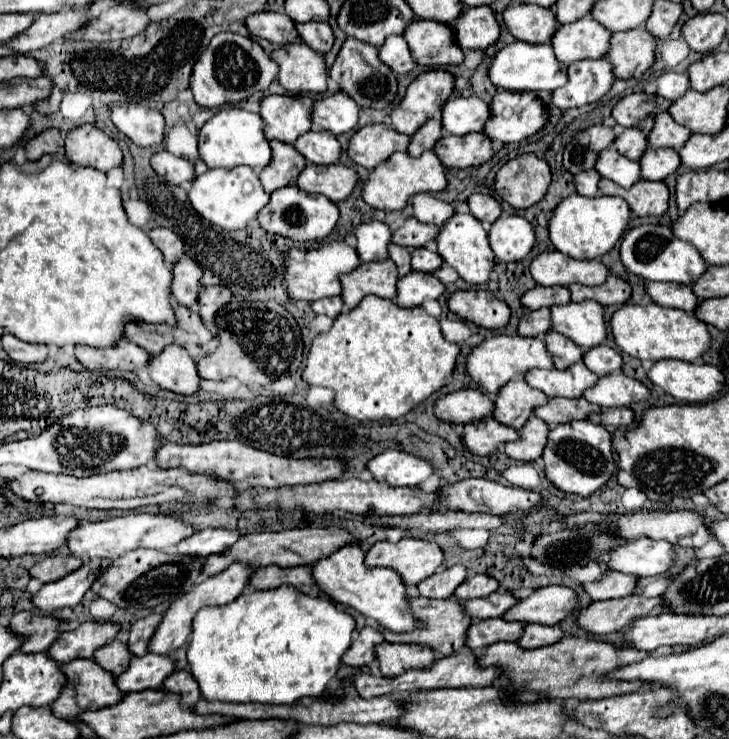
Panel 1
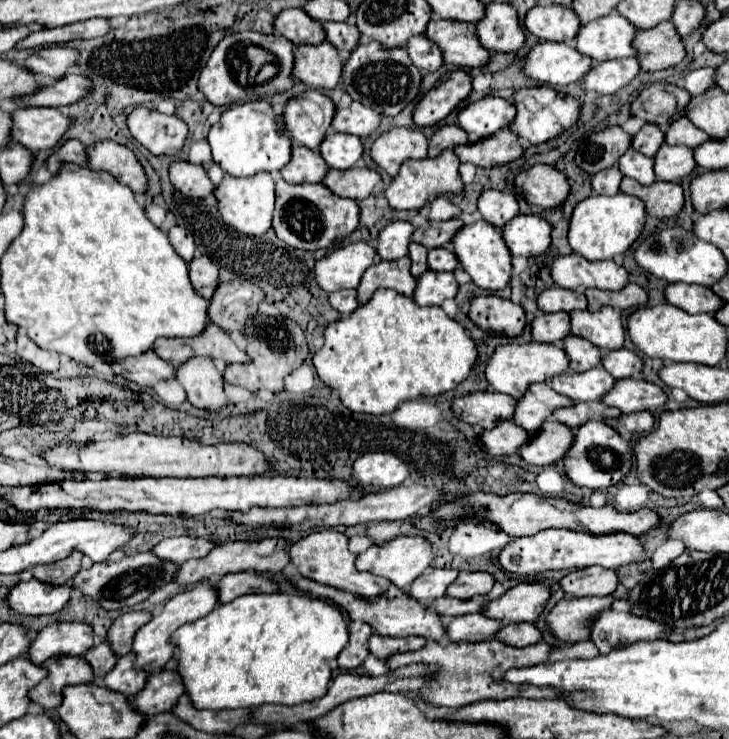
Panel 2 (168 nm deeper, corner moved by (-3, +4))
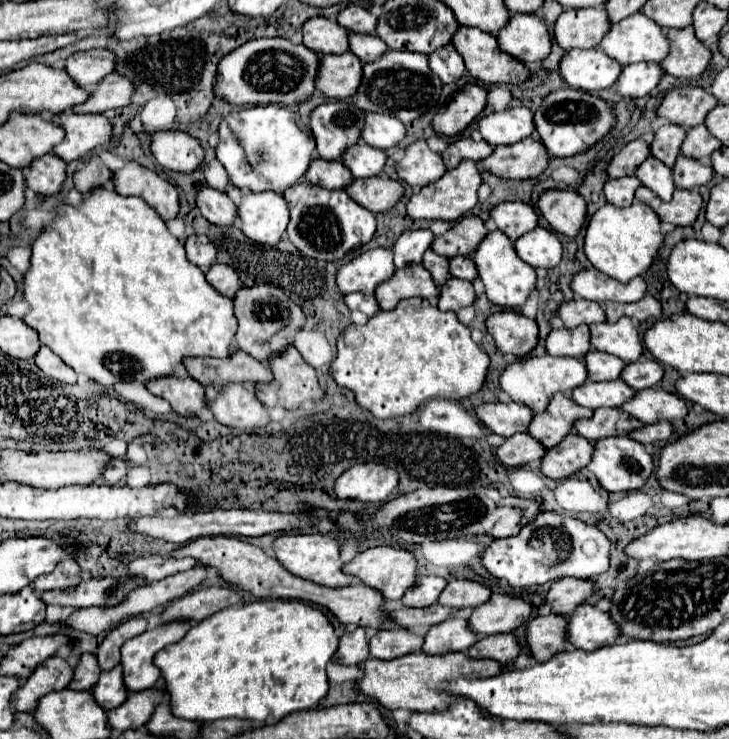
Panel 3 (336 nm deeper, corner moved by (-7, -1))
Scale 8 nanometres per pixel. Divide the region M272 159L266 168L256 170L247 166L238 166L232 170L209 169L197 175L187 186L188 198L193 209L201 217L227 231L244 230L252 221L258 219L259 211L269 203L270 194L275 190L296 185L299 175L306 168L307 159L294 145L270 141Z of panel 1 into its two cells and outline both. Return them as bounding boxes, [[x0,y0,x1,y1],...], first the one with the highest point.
[[258,141,307,195],[187,166,270,231]]

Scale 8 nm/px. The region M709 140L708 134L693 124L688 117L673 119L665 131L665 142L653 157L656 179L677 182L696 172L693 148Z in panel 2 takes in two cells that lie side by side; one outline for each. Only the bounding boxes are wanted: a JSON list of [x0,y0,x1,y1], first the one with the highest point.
[[665,116,709,149],[653,144,697,182]]

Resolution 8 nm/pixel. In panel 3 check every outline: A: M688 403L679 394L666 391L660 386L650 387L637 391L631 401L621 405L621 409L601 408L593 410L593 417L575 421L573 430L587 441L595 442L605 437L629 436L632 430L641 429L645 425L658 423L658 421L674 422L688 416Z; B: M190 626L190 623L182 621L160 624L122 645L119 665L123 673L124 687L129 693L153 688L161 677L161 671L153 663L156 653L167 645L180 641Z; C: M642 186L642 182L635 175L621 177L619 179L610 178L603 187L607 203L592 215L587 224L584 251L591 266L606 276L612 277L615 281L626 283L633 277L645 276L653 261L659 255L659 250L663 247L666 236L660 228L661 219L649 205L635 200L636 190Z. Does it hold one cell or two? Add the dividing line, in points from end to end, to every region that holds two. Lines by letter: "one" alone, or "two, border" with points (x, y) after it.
A: two, border (620, 410), (634, 416), (645, 424)
B: one
C: two, border (635, 200), (628, 206), (616, 206), (607, 202)

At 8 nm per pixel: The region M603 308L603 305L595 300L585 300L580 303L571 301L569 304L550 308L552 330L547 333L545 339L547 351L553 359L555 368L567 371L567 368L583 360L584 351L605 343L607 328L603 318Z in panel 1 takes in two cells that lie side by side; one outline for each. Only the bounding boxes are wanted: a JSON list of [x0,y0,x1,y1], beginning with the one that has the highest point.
[[551,300,605,351],[545,329,584,371]]

